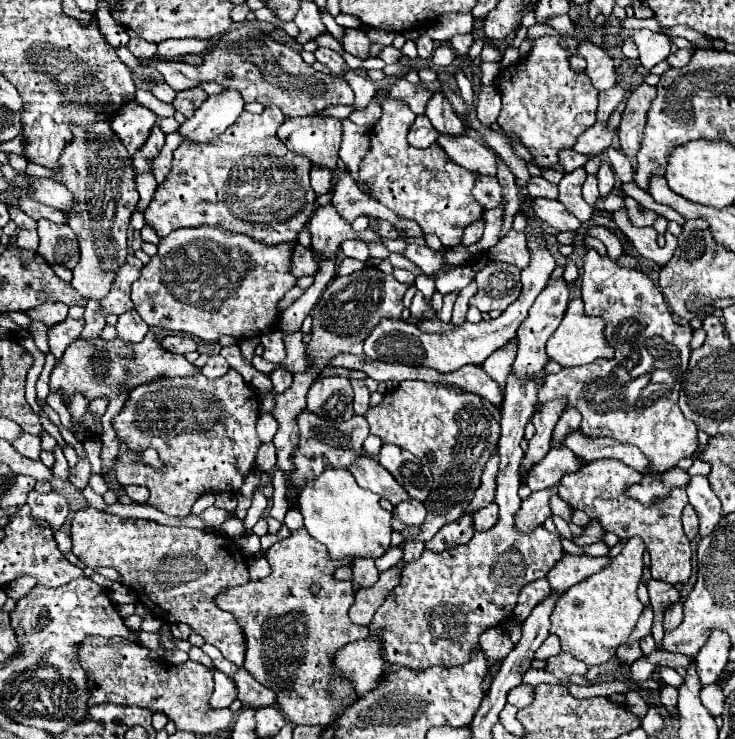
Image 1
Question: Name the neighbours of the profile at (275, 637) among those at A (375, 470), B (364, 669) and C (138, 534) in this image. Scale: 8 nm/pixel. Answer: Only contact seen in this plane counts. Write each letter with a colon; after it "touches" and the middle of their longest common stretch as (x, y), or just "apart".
A: apart
B: touches (341, 672)
C: touches (234, 615)

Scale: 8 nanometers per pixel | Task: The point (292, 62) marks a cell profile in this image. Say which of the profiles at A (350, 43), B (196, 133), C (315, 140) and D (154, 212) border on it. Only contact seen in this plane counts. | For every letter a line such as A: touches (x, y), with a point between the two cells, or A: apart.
A: apart
B: touches (237, 90)
C: touches (303, 115)
D: touches (278, 107)

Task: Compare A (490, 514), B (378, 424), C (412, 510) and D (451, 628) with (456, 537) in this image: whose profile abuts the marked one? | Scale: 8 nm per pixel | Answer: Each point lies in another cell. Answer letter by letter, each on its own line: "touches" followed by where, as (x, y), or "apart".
A: touches (472, 523)
B: touches (443, 527)
C: apart
D: touches (451, 548)

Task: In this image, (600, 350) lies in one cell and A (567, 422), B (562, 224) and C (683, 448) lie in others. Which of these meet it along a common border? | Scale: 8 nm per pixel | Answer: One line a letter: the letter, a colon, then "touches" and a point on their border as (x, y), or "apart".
A: apart
B: apart
C: touches (604, 335)

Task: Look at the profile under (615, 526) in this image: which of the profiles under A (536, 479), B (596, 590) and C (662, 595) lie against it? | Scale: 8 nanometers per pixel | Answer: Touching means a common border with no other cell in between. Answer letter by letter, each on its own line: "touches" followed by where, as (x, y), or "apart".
A: touches (567, 474)
B: touches (640, 537)
C: touches (663, 581)

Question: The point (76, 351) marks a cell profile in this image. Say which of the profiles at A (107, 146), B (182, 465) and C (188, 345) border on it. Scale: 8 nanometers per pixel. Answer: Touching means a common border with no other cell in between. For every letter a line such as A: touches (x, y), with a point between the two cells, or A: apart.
A: touches (88, 341)
B: touches (163, 377)
C: touches (169, 351)

